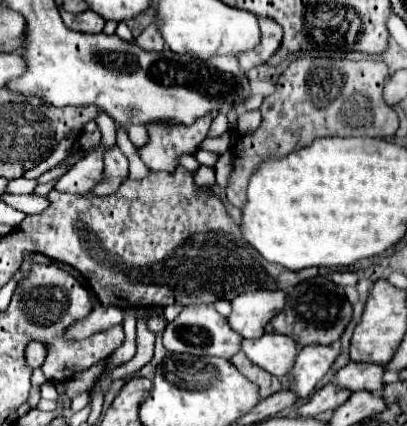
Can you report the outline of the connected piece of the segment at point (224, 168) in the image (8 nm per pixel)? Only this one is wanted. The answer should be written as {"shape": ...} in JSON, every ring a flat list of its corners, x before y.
{"shape":[[226,151,220,159,218,159,218,163,216,163,216,185,218,187,226,187,226,181,230,179,230,169,232,169,232,157,230,157,230,151]]}

